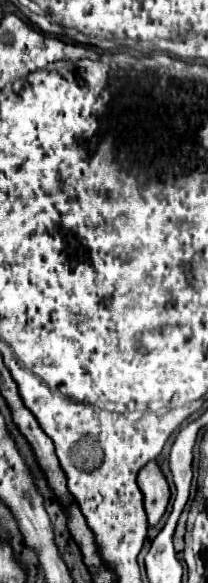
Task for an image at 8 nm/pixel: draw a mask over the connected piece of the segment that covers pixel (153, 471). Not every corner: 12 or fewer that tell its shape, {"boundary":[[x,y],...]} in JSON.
{"boundary":[[156,461],[138,473],[148,525],[162,519],[170,501]]}

